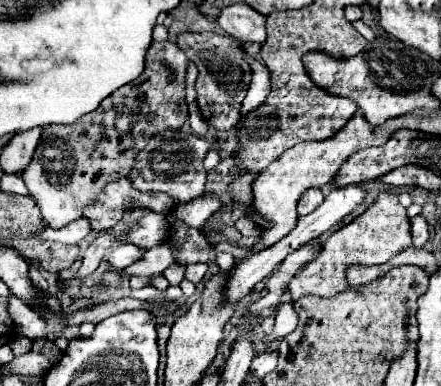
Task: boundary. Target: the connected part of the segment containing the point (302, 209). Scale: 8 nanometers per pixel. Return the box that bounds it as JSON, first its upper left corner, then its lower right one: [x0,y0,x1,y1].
[297,188,325,216]

